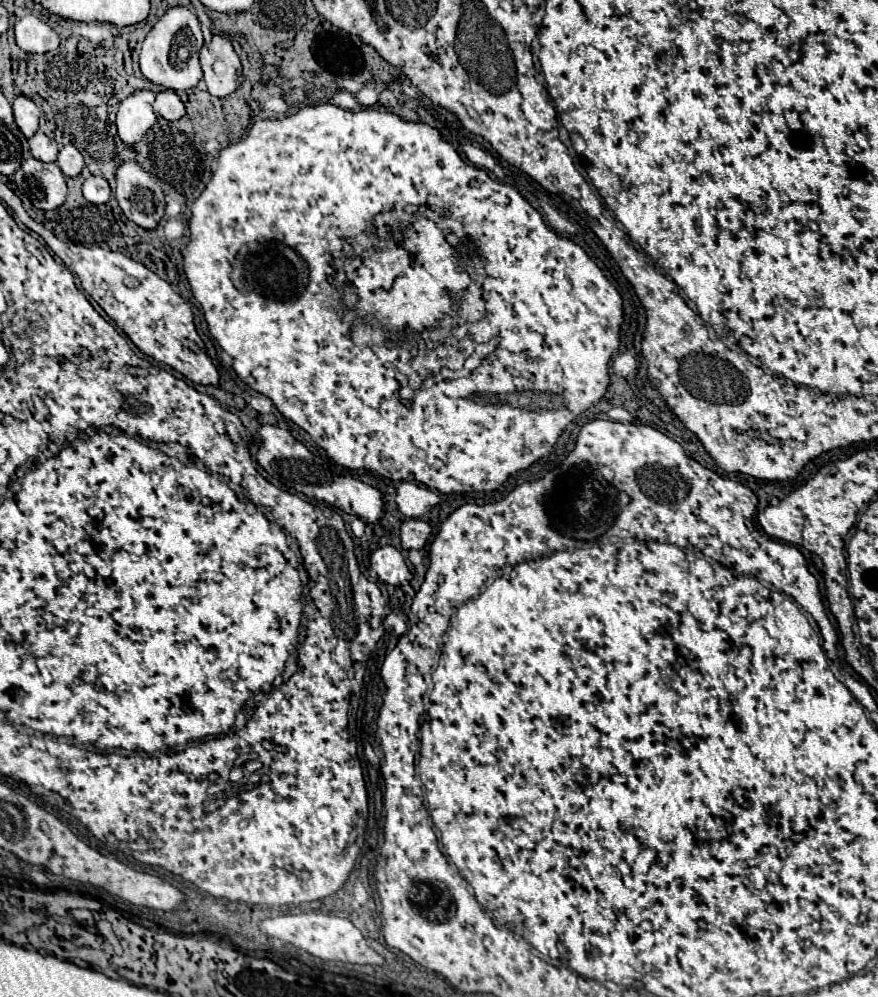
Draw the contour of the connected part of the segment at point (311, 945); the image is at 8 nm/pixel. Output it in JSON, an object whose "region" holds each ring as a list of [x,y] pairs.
{"region":[[[303,912],[291,916],[277,916],[261,922],[261,930],[273,938],[283,942],[291,942],[297,948],[321,958],[321,960],[341,960],[353,964],[383,964],[383,958],[369,948],[363,934],[351,924],[351,920],[335,916],[335,914],[321,914],[321,912]]]}

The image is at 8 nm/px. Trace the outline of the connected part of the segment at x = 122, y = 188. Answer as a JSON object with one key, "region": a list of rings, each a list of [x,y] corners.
{"region":[[[135,160],[121,162],[115,178],[115,198],[123,214],[141,228],[155,228],[165,214],[165,196],[159,182]]]}

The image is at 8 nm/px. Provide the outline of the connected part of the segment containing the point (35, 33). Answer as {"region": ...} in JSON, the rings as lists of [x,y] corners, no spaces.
{"region":[[[27,14],[15,24],[15,40],[21,50],[29,54],[55,52],[59,48],[57,32],[41,18]]]}

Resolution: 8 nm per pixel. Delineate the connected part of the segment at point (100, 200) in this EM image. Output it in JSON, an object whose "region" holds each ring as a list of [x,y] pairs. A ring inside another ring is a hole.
{"region":[[[89,176],[83,184],[83,196],[93,204],[105,204],[111,196],[111,188],[109,188],[105,178]]]}

